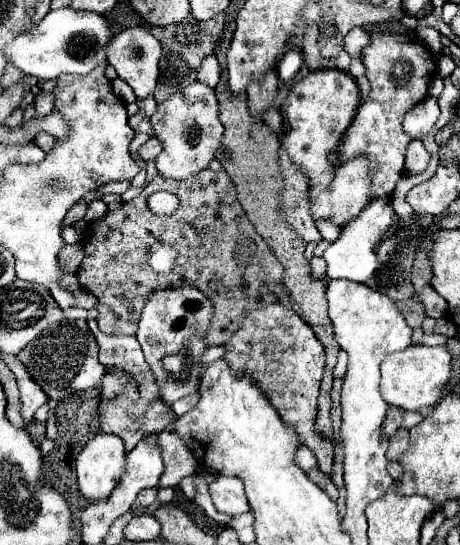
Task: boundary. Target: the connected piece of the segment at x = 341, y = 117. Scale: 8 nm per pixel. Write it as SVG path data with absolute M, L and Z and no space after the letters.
M341 70L311 72L291 88L289 98L285 100L283 112L289 120L291 130L283 136L281 146L287 150L293 162L297 162L297 166L301 166L301 170L307 174L311 198L315 198L317 192L325 190L325 186L329 186L329 182L333 180L335 166L329 162L329 152L335 152L343 132L351 126L359 100L359 86L355 84L349 72Z

